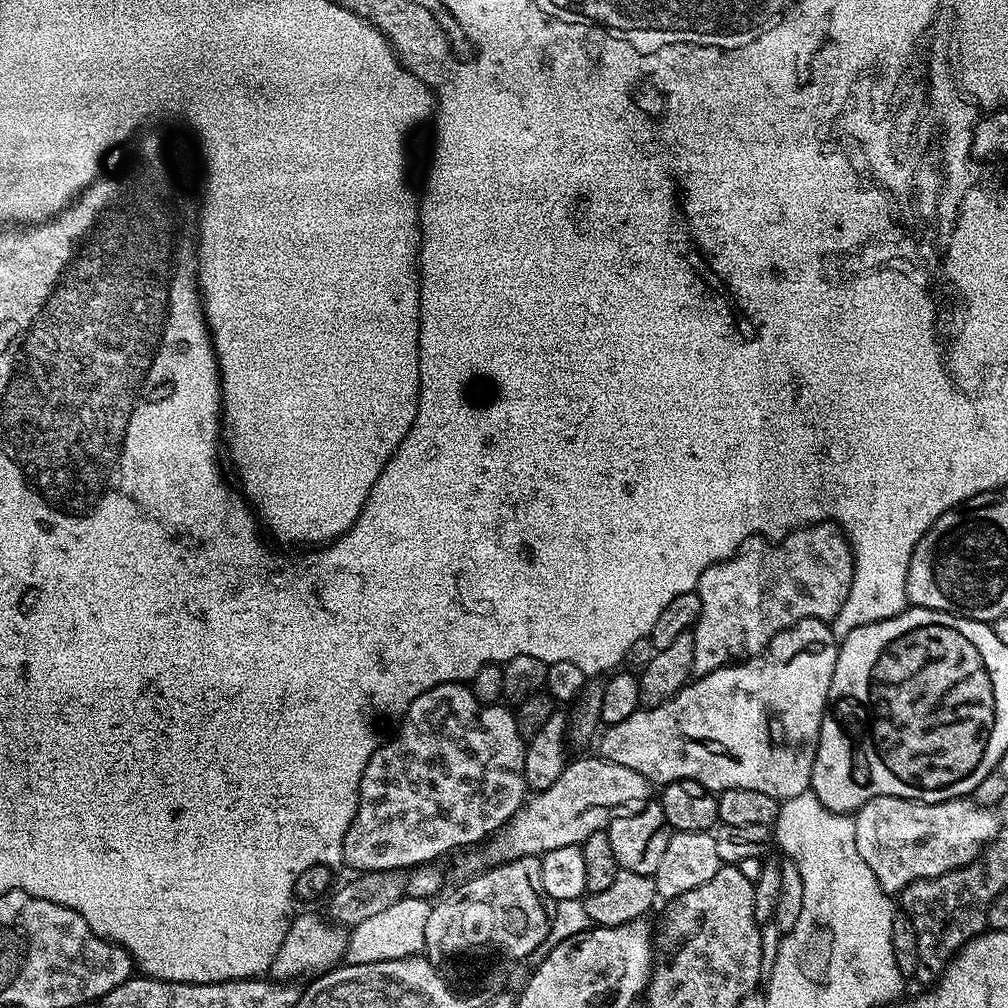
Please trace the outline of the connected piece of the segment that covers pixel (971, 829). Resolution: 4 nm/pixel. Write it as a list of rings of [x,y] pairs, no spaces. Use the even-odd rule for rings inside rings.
[[[879,796],[870,798],[861,808],[857,808],[854,819],[858,854],[862,854],[862,862],[866,862],[870,870],[874,870],[874,878],[878,878],[882,891],[889,894],[900,893],[915,880],[929,880],[972,863],[986,845],[998,835],[1002,827],[999,815],[991,807],[978,804],[972,798],[927,804],[921,800]]]

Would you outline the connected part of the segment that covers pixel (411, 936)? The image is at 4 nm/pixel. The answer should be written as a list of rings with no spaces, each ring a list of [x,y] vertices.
[[[403,896],[381,913],[366,918],[351,927],[347,935],[345,961],[354,965],[370,962],[394,961],[398,958],[419,955],[425,944],[427,919],[432,904],[425,897]]]

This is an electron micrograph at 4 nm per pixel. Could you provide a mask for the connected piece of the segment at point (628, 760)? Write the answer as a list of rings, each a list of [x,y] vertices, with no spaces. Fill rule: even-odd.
[[[800,620],[794,626],[783,628],[781,632],[776,633],[776,636],[764,647],[760,655],[753,656],[743,662],[729,663],[710,674],[695,677],[691,682],[685,684],[675,696],[671,696],[667,702],[659,704],[657,708],[641,707],[640,711],[630,714],[630,718],[625,718],[617,724],[607,725],[598,736],[598,744],[600,740],[599,755],[618,766],[638,770],[638,774],[642,774],[656,786],[663,786],[675,780],[693,780],[717,794],[735,788],[758,790],[761,794],[770,794],[770,798],[781,802],[809,791],[816,747],[820,741],[820,727],[822,726],[824,710],[828,707],[828,691],[830,690],[830,682],[834,678],[834,666],[836,665],[838,636],[835,636],[828,628],[831,627],[823,620]]]

